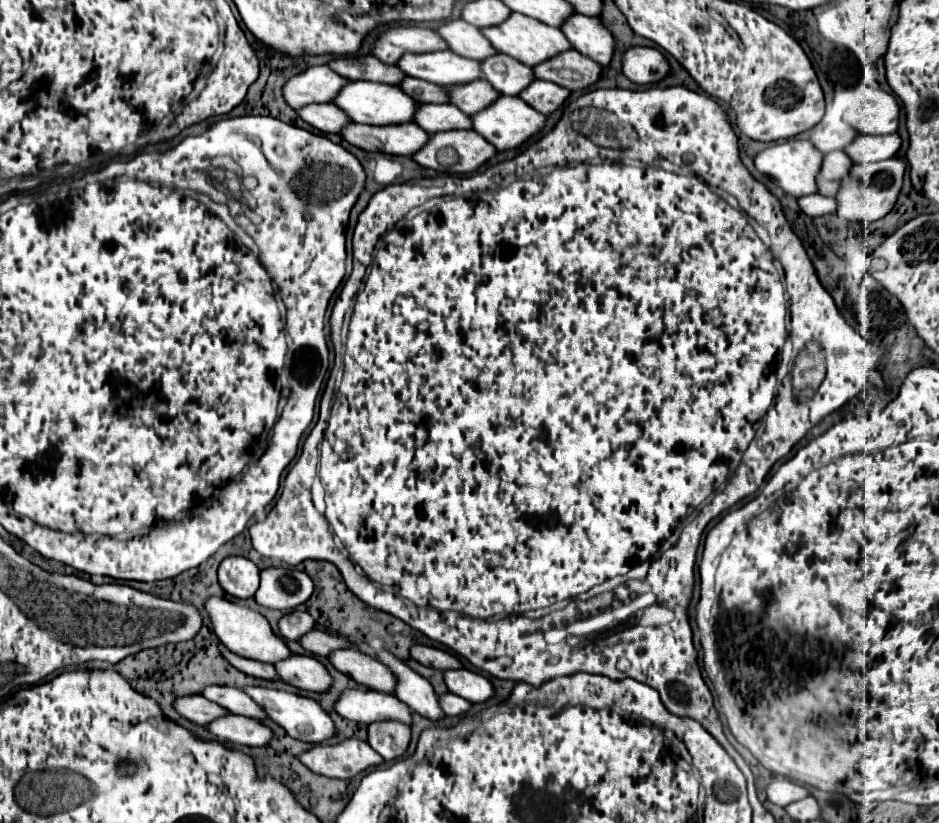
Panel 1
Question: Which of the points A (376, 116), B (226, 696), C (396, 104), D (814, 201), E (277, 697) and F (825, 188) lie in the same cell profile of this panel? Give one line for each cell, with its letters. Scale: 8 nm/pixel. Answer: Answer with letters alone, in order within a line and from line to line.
A C
B
D
E
F

